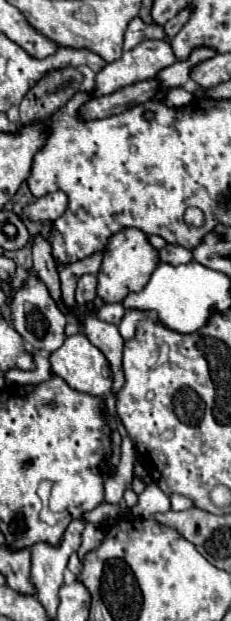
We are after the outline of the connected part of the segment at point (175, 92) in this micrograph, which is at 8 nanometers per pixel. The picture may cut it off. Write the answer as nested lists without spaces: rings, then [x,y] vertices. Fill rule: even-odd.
[[[171,87],[165,91],[165,105],[167,107],[183,107],[193,99],[193,95],[189,91],[185,91],[183,87]]]

